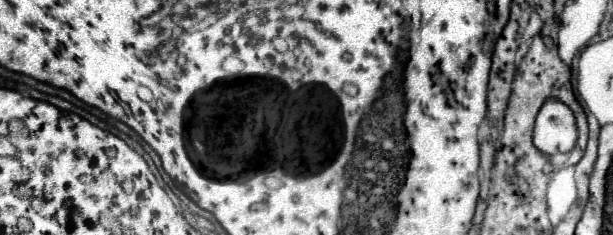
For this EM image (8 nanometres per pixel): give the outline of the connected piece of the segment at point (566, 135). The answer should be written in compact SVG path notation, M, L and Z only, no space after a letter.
M554 98L546 100L536 116L534 146L544 154L570 152L576 144L578 130L574 112Z

